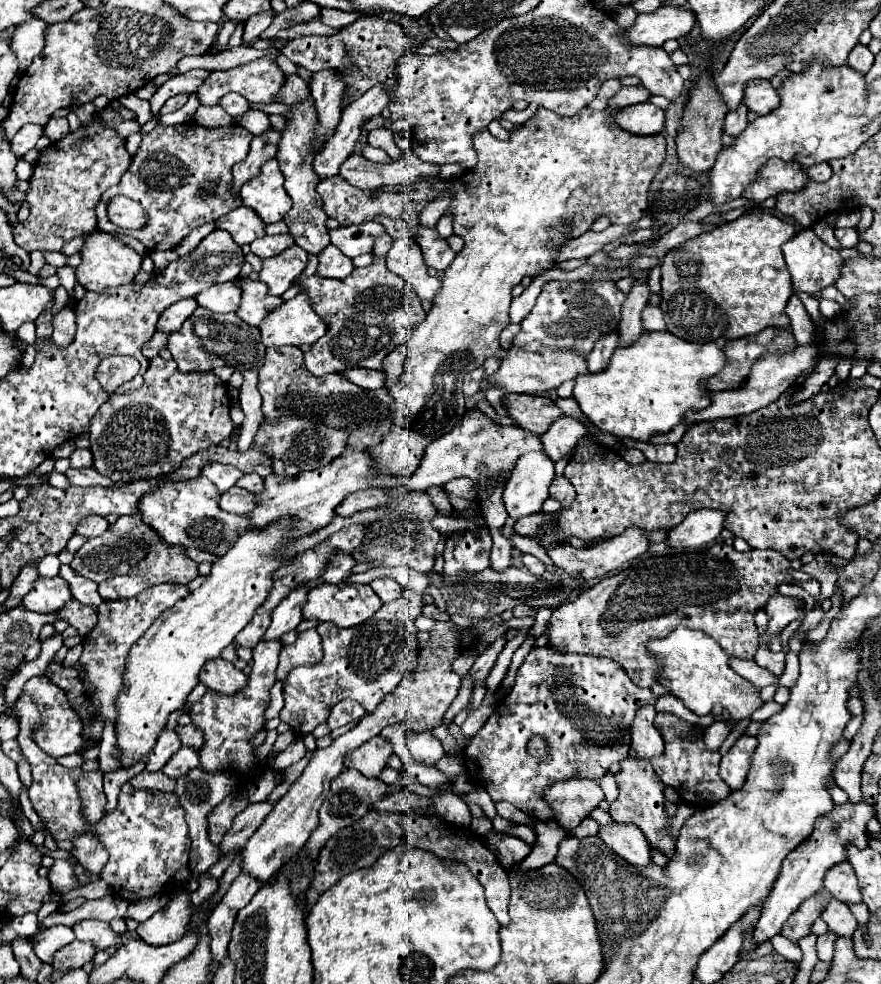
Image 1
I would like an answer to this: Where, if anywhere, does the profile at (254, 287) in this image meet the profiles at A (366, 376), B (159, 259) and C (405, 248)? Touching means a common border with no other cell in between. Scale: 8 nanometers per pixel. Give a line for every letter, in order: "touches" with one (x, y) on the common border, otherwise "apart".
A: apart
B: apart
C: apart

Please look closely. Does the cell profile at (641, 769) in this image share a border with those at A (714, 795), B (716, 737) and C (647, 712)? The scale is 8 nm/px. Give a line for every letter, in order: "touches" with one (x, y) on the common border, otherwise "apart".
A: touches (656, 773)
B: apart
C: touches (640, 756)

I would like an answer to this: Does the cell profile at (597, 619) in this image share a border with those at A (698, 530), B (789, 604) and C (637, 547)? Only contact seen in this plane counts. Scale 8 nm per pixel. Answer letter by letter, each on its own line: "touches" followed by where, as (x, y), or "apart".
A: touches (696, 548)
B: touches (769, 598)
C: touches (614, 573)

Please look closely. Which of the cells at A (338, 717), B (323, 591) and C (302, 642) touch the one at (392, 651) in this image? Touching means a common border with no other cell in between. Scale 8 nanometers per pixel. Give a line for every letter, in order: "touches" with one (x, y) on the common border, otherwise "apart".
A: touches (344, 699)
B: touches (354, 625)
C: touches (309, 664)

